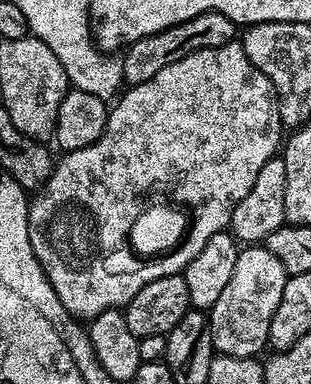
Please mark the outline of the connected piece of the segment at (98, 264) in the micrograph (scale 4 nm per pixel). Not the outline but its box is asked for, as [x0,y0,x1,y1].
[28,43,283,322]

